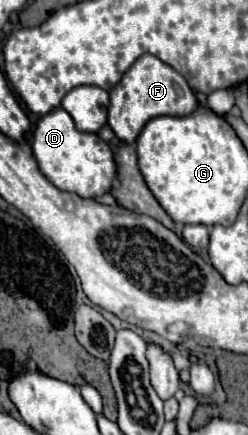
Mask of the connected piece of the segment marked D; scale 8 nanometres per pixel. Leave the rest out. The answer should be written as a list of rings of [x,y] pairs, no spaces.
[[[53,108],[37,120],[31,144],[39,170],[57,188],[75,192],[81,198],[93,198],[111,190],[111,182],[115,180],[115,160],[111,148],[97,134],[75,130],[71,116],[63,108]]]

